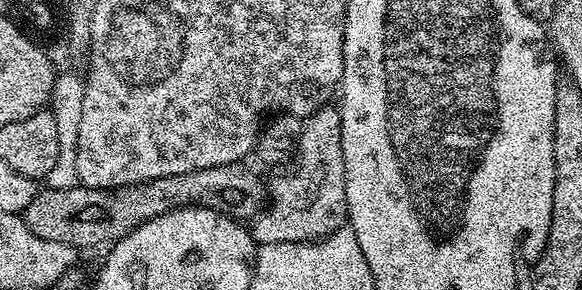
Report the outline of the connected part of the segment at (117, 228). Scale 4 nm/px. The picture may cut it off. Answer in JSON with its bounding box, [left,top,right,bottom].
[22,162,269,251]

